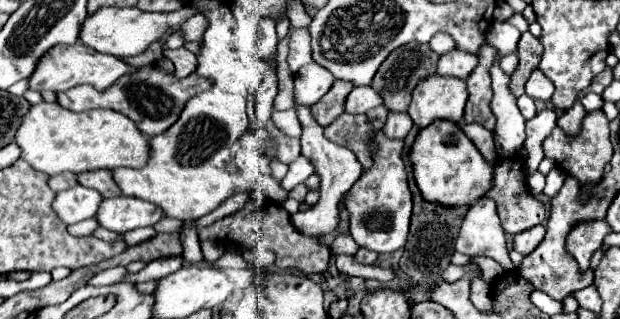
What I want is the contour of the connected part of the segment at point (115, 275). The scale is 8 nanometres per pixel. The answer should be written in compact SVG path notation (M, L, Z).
M111 268L111 270L103 270L103 272L95 274L95 276L89 280L89 284L91 284L91 286L115 284L115 282L121 282L125 276L127 276L127 270L125 270L125 268Z

